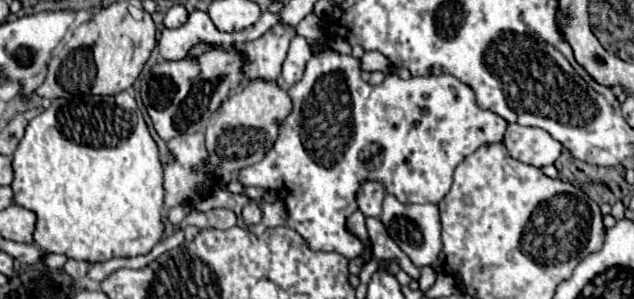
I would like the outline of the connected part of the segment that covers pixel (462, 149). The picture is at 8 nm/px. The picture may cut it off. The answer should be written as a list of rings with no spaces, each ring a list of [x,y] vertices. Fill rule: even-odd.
[[[332,48],[316,52],[300,82],[288,88],[294,110],[280,124],[280,136],[268,156],[258,164],[240,170],[244,186],[276,190],[288,208],[288,226],[294,228],[312,250],[338,252],[348,260],[362,256],[364,244],[348,234],[346,220],[356,212],[356,192],[366,180],[380,182],[386,194],[396,196],[404,204],[432,202],[438,204],[452,186],[452,176],[458,164],[476,152],[480,146],[498,144],[504,140],[506,120],[492,110],[482,110],[476,104],[472,88],[450,74],[422,76],[402,80],[388,74],[380,86],[370,86],[362,80],[360,60],[350,54],[340,54]]]

